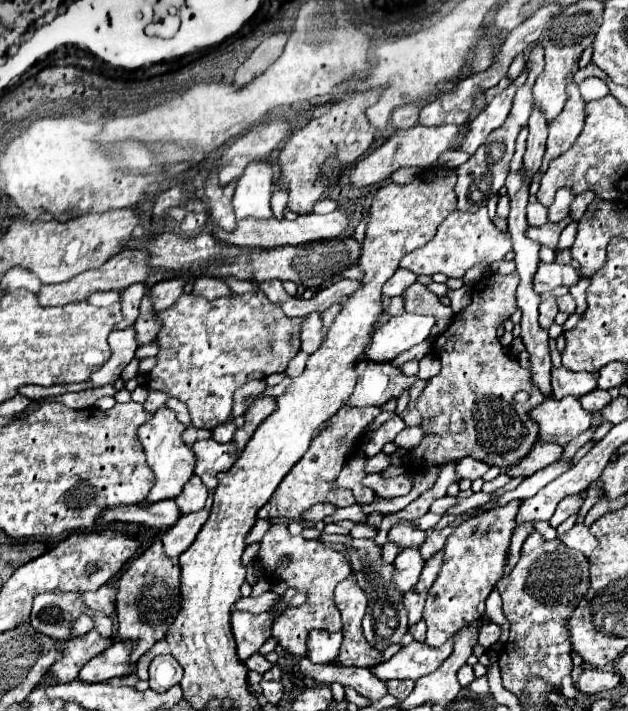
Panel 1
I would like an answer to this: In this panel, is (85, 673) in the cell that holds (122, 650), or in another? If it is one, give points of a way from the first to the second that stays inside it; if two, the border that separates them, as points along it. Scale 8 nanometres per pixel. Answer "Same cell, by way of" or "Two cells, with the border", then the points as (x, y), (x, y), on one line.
Same cell, by way of (104, 667)

